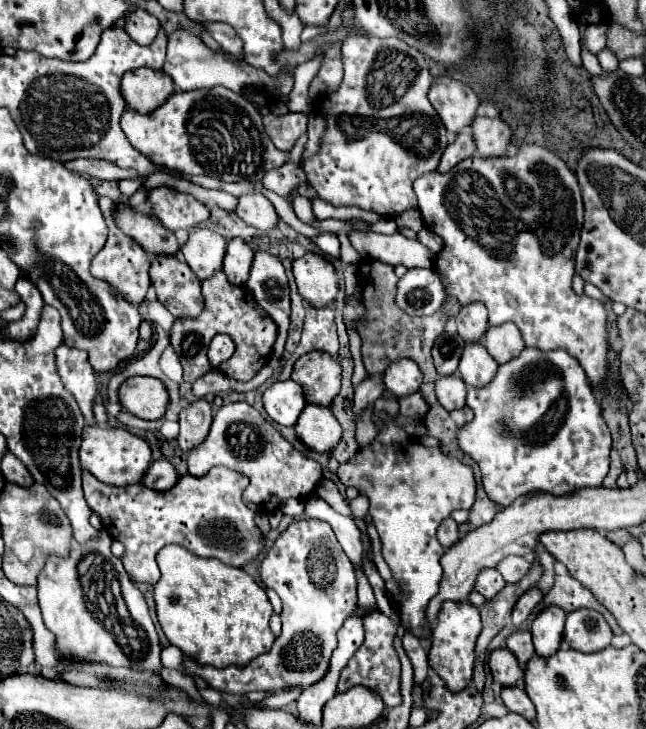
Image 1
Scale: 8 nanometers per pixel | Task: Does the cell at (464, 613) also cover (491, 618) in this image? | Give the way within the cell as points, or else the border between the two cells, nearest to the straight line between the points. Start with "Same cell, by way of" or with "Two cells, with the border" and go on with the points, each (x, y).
Two cells, with the border (471, 685), (471, 681), (473, 678), (473, 669), (475, 664), (475, 645), (478, 636), (482, 631), (482, 623), (479, 609)

